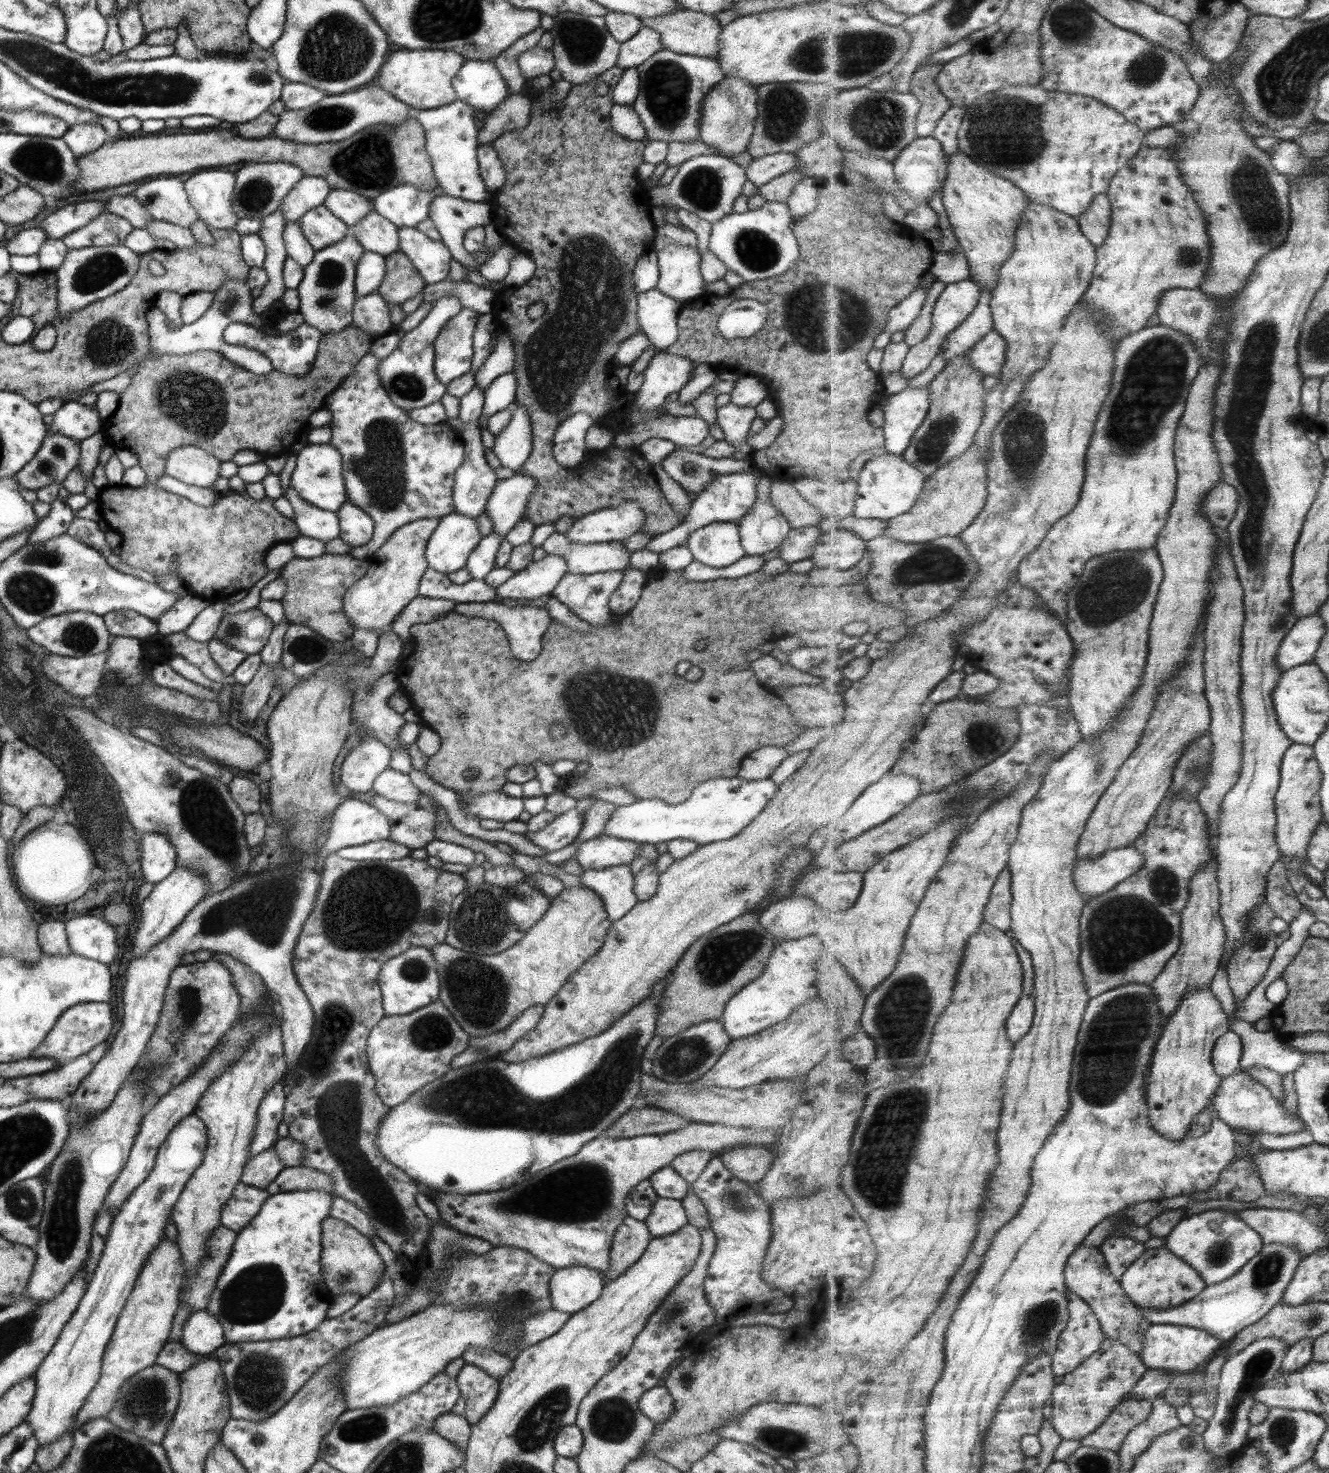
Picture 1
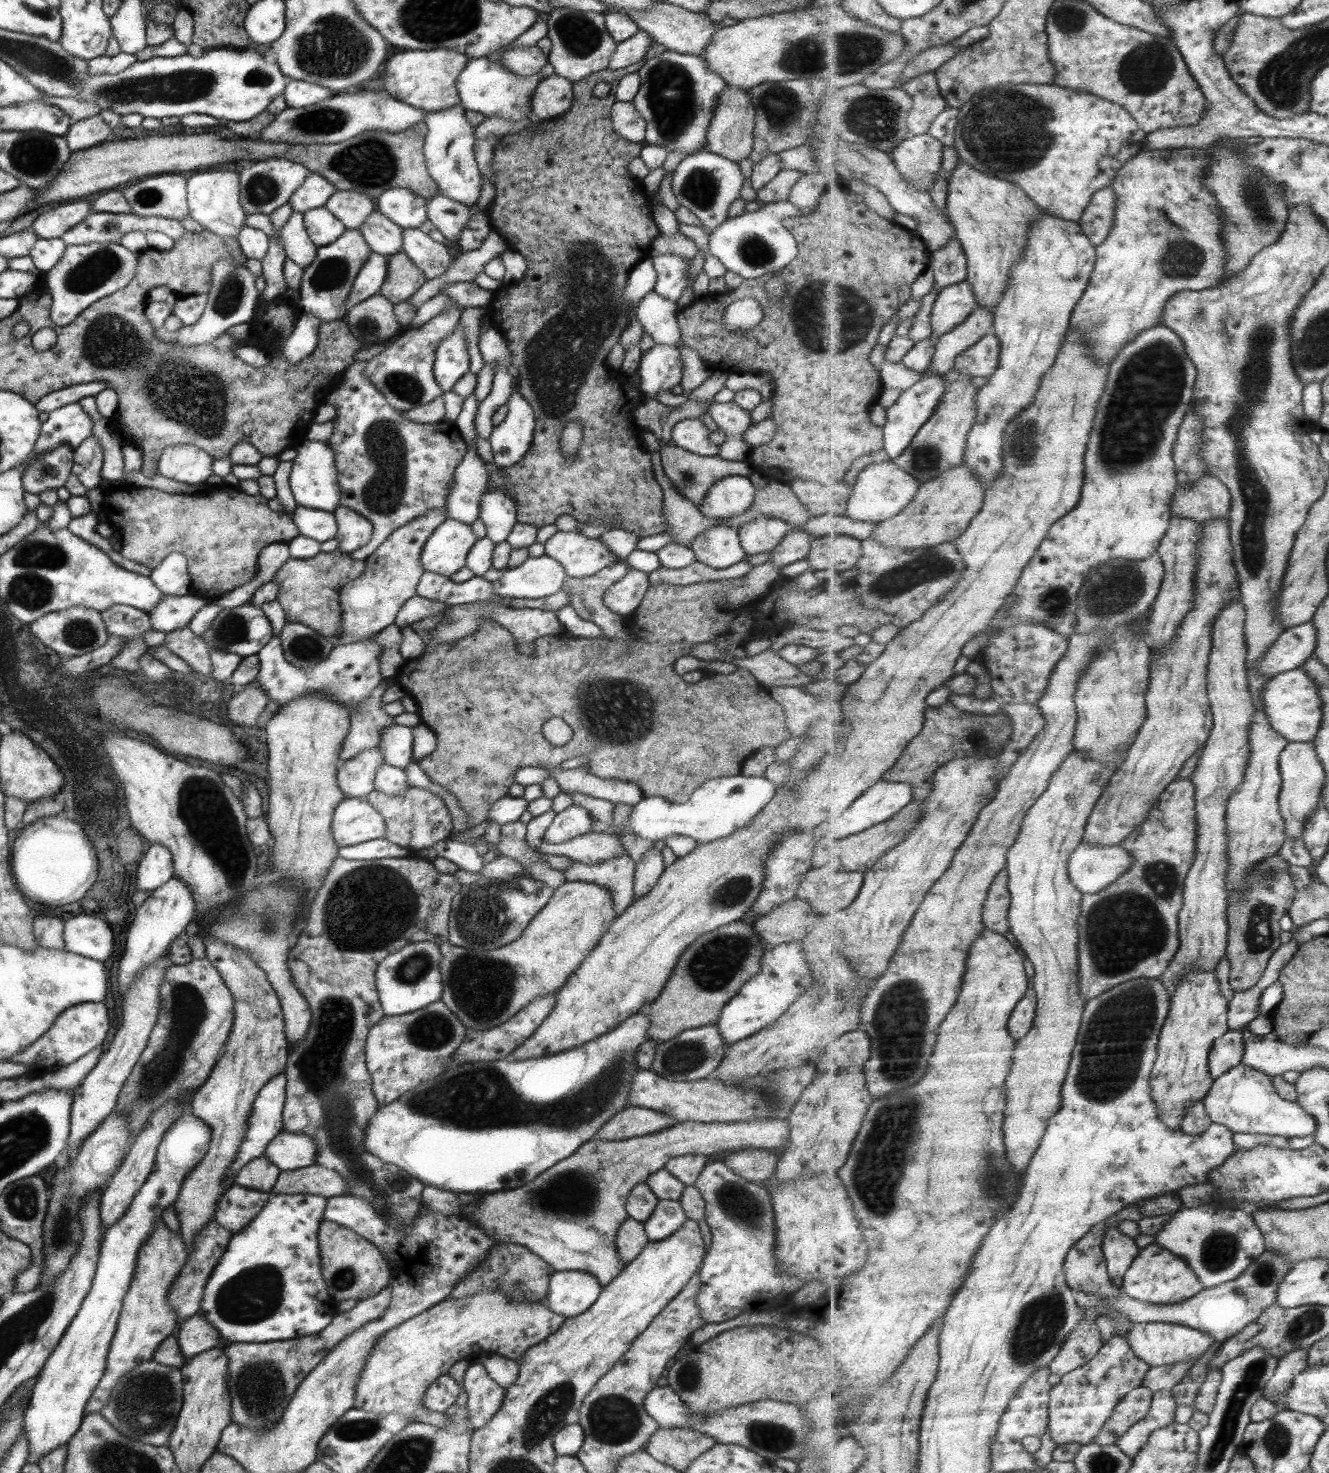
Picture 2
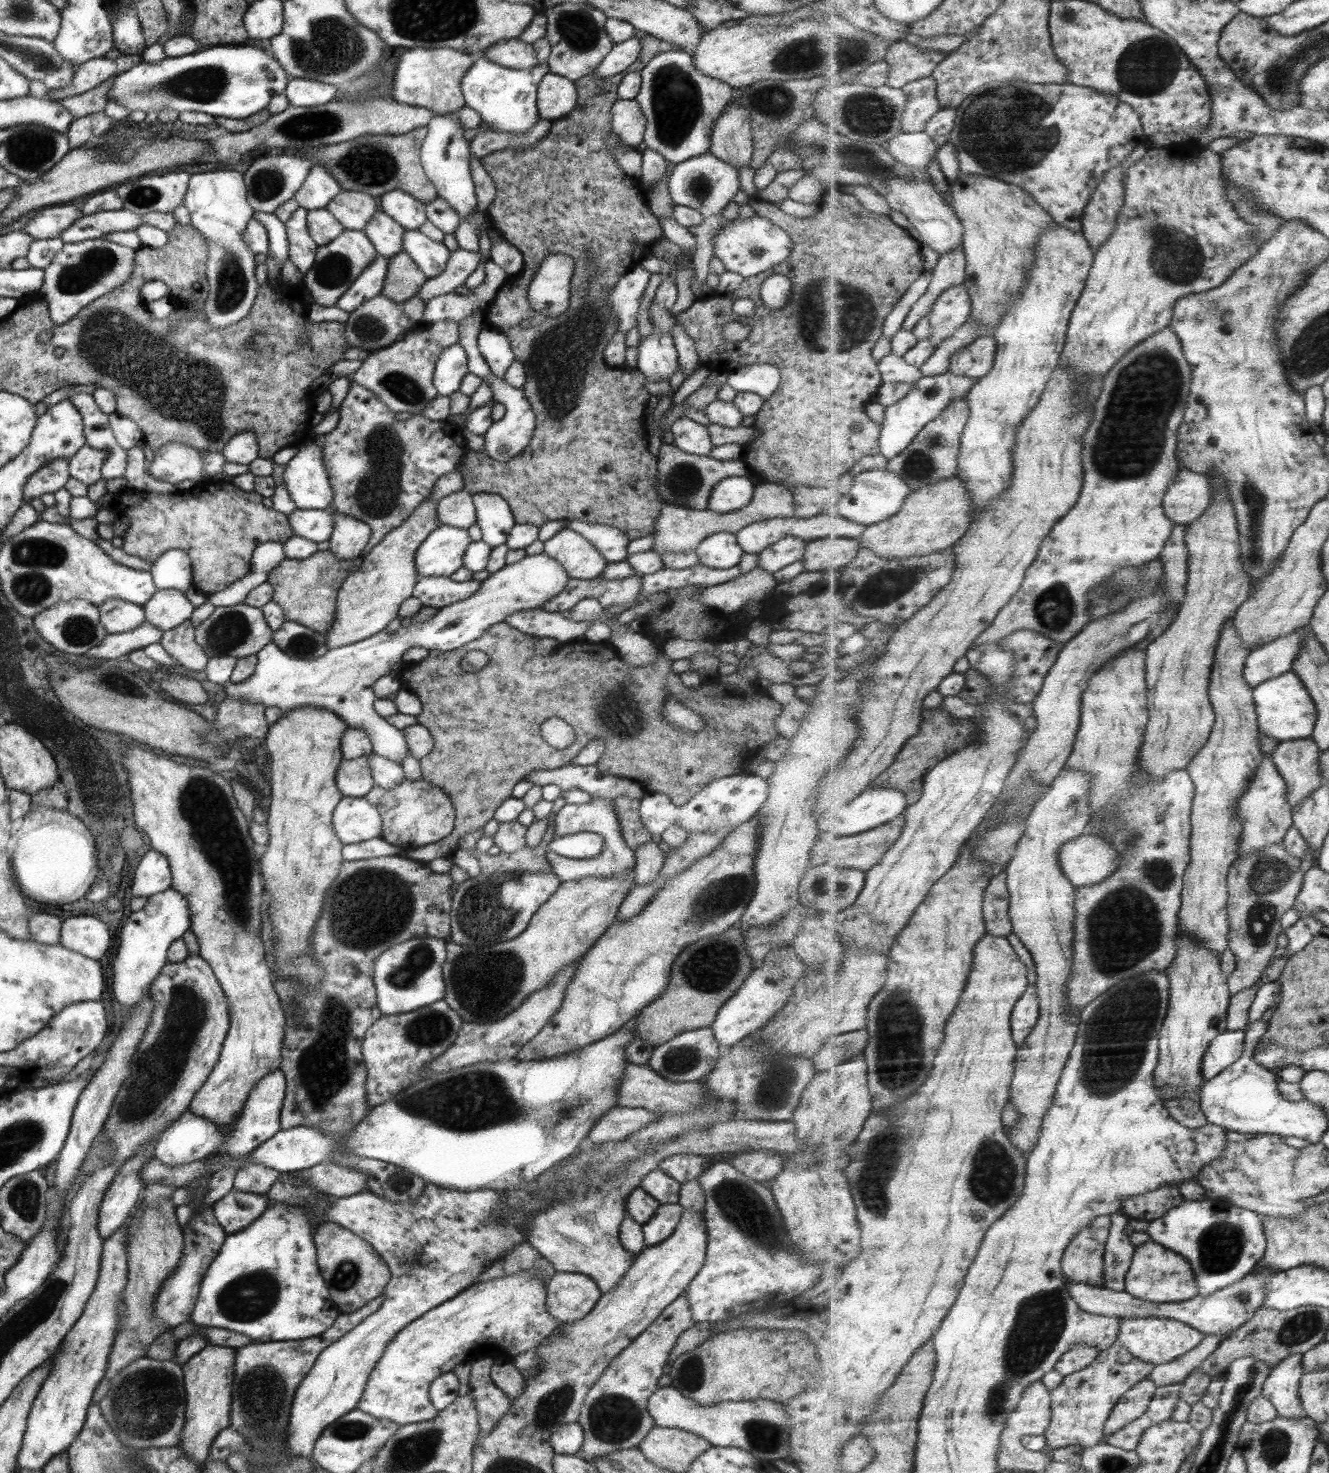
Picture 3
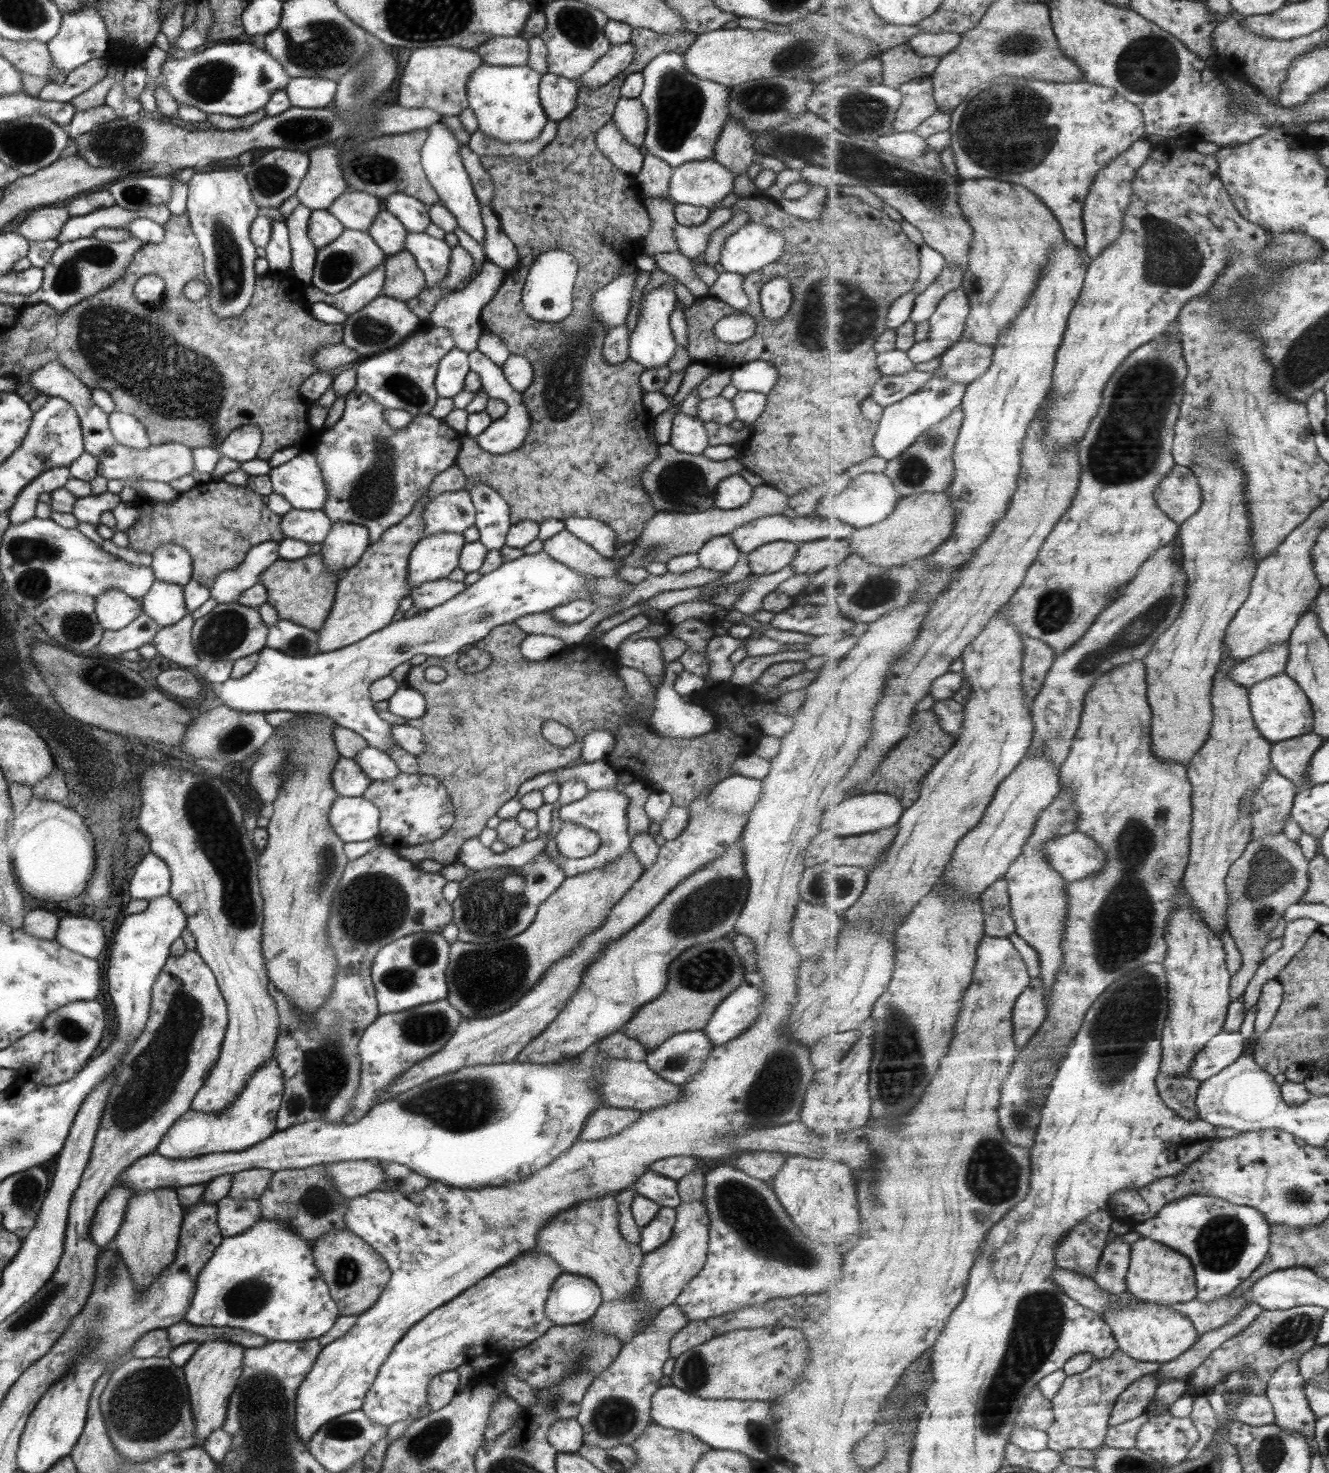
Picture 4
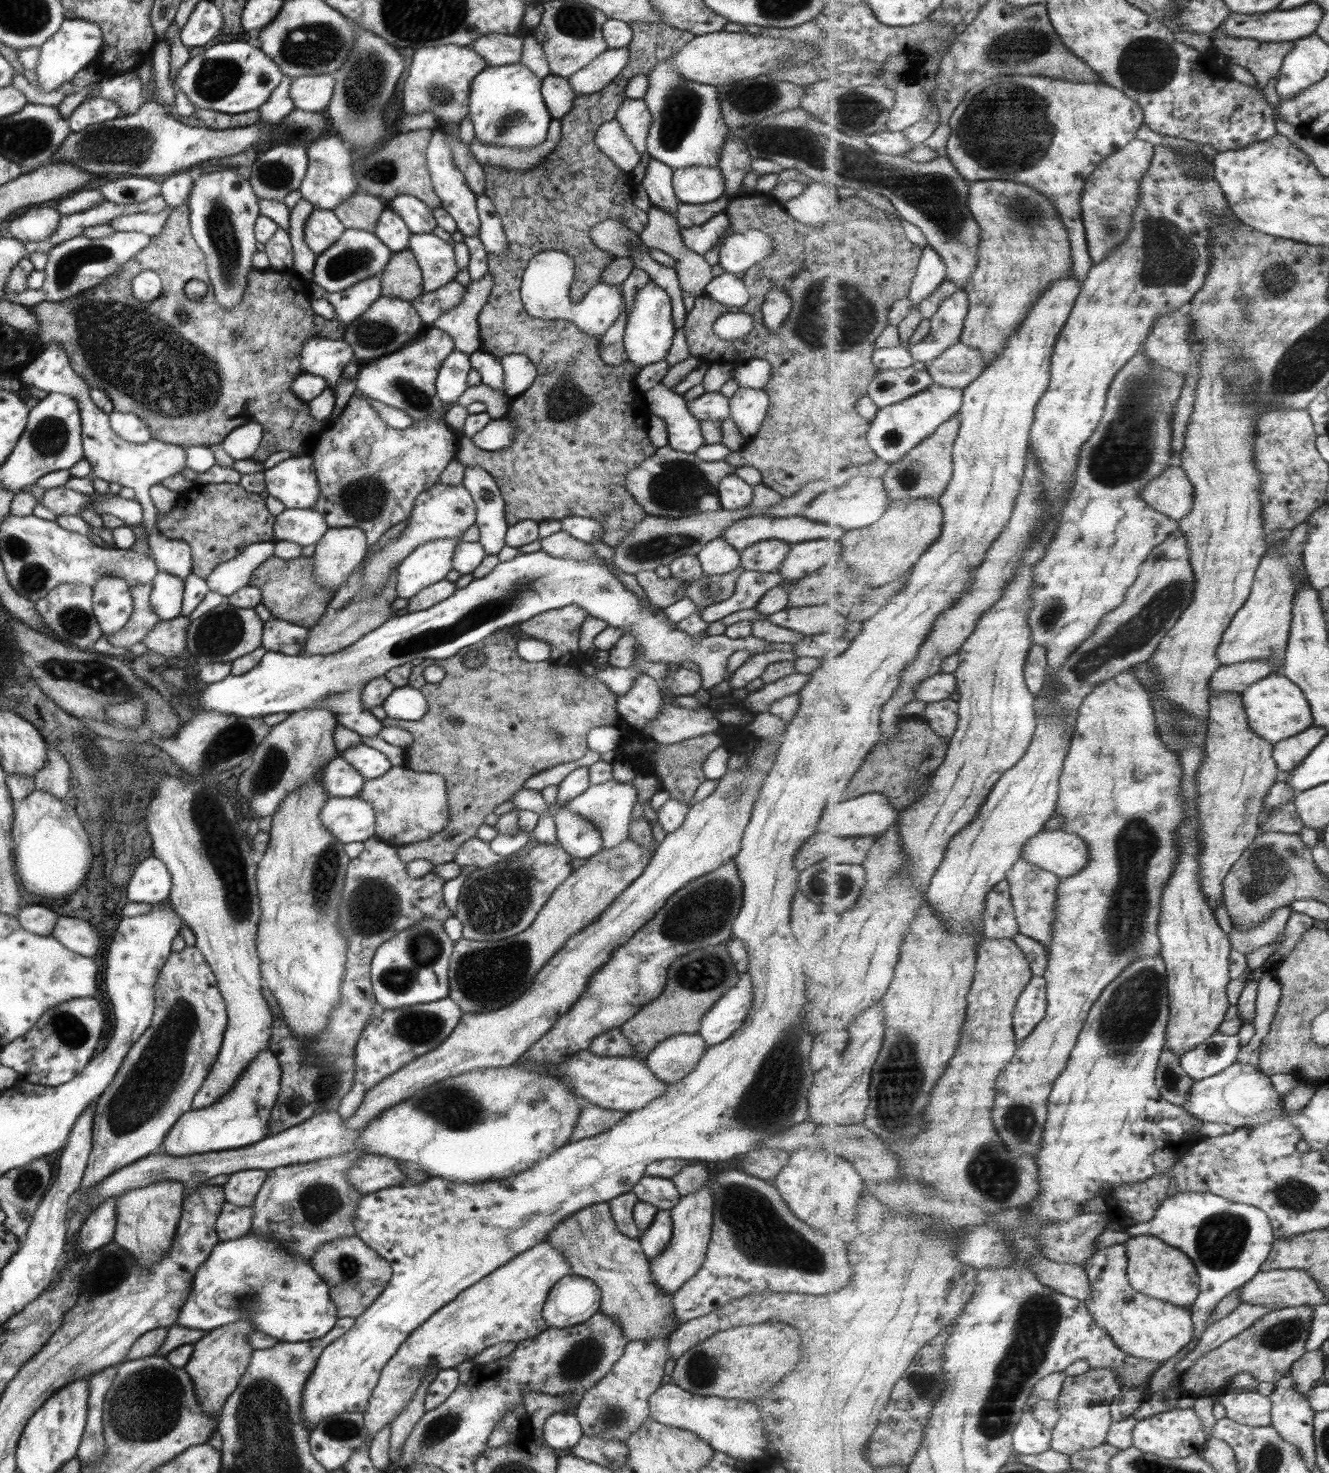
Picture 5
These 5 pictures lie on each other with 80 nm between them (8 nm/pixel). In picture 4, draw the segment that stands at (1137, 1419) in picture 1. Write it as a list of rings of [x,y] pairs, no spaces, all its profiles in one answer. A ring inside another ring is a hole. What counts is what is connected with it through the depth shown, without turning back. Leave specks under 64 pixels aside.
[[[1154,1375],[1139,1378],[1130,1385],[1117,1400],[1109,1426],[1117,1426],[1124,1422],[1141,1417],[1156,1399],[1160,1381]]]

